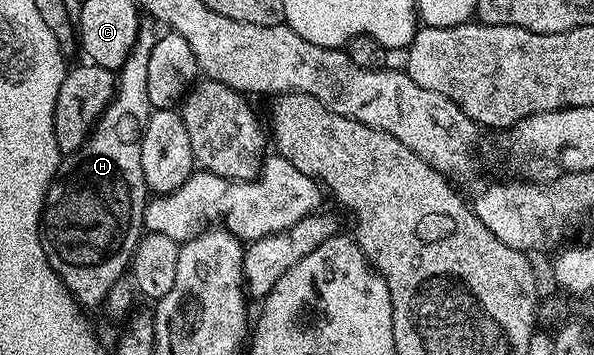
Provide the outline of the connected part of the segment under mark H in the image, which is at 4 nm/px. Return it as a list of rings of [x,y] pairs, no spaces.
[[[141,19],[140,29],[138,30],[138,38],[134,42],[134,46],[130,50],[130,54],[126,58],[126,62],[118,70],[116,76],[116,90],[112,94],[112,100],[108,104],[108,108],[100,115],[96,122],[96,127],[88,133],[88,139],[85,140],[83,146],[71,154],[65,155],[59,161],[56,175],[51,177],[48,193],[42,201],[42,211],[40,213],[40,247],[44,249],[48,265],[56,271],[56,279],[61,280],[64,284],[64,291],[71,296],[75,303],[83,306],[85,309],[103,305],[108,299],[108,291],[114,286],[114,282],[118,282],[129,271],[132,263],[132,256],[136,253],[136,245],[139,244],[144,228],[144,205],[150,199],[150,193],[144,175],[142,174],[142,134],[146,130],[146,122],[148,117],[152,115],[154,109],[150,102],[150,94],[146,94],[146,77],[148,67],[150,66],[150,53],[154,51],[158,28],[151,19]]]

